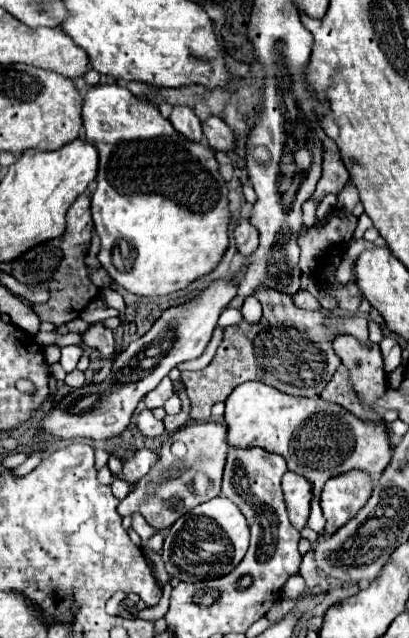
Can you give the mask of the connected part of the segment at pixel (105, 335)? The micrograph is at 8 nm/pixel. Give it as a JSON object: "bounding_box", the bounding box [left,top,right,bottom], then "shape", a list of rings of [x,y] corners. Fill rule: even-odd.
{"bounding_box":[83,323,115,377],"shape":[[[93,323],[83,333],[83,343],[95,347],[103,357],[103,367],[99,371],[95,371],[95,377],[107,377],[111,371],[111,361],[113,361],[113,353],[115,353],[115,341],[113,341],[111,329],[103,327],[103,323]]]}

